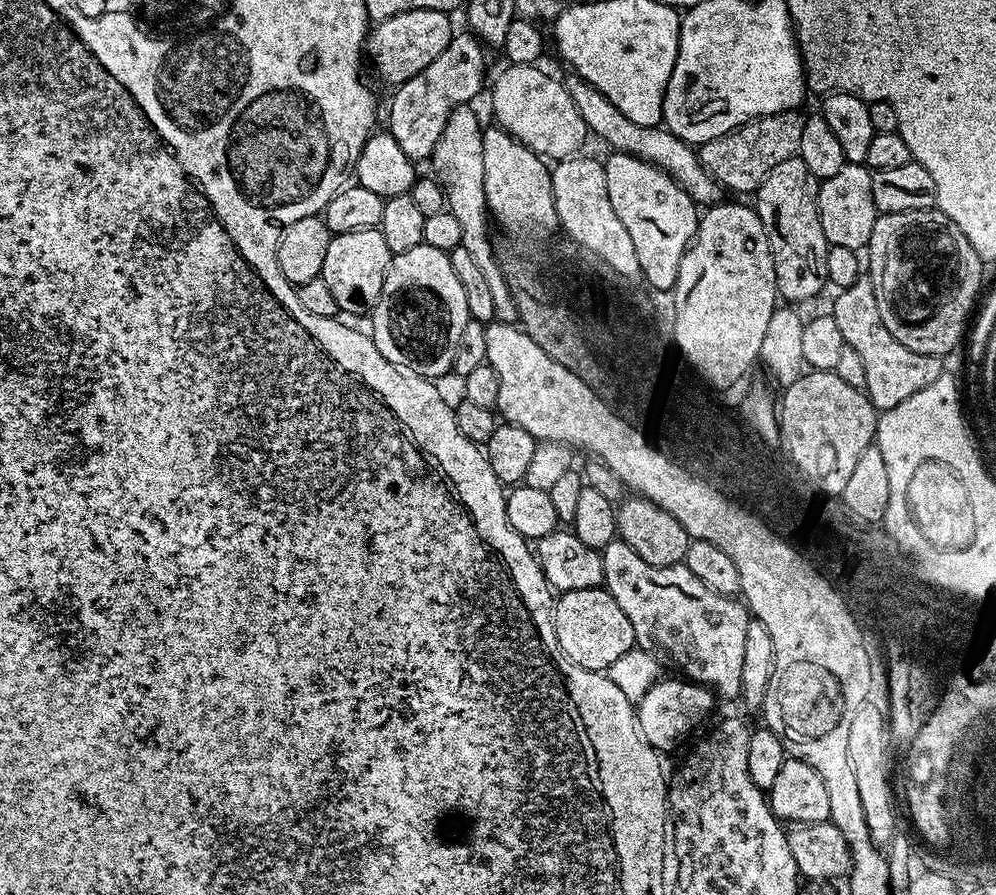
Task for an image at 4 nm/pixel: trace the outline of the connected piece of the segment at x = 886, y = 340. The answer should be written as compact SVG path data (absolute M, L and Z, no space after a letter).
M861 278L858 282L854 282L854 286L837 291L835 295L836 301L830 308L830 314L834 318L834 322L838 322L838 330L842 330L845 345L858 350L858 358L862 358L862 366L866 366L866 382L864 385L866 395L871 400L873 408L887 410L898 406L900 402L905 402L911 395L917 394L926 386L930 386L935 379L938 379L946 371L945 361L941 357L918 354L914 350L902 346L902 342L898 342L898 338L894 338L894 334L890 334L890 330L886 330L886 322L882 322L882 314L878 310L876 287L872 284L871 279Z

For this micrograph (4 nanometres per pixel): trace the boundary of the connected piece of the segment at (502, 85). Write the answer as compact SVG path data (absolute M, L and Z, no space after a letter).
M508 64L505 69L492 88L495 123L541 158L559 162L577 155L590 133L563 83L547 76L536 64Z

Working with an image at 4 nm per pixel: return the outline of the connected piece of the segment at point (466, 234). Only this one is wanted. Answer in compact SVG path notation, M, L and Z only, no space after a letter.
M471 103L459 104L450 114L446 122L446 130L442 130L442 138L438 138L432 151L430 165L432 164L433 170L431 171L435 179L439 180L444 187L447 211L452 212L454 218L458 218L458 222L462 222L462 245L474 258L478 269L482 270L482 275L486 278L487 285L490 286L495 319L502 324L516 324L518 319L514 298L511 297L506 278L499 269L498 262L492 256L493 237L488 234L490 214L484 189L484 159L482 158L484 128L472 107Z

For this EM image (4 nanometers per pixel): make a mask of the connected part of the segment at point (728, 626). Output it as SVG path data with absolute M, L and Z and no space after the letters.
M614 539L602 549L602 566L604 567L603 587L607 588L614 602L622 606L622 614L630 618L634 626L635 647L647 652L657 652L665 661L669 660L689 681L711 689L717 697L741 695L743 686L743 658L746 649L746 630L750 613L739 599L723 596L710 586L706 586L683 563L674 566L650 566L642 562L632 547L622 539Z

